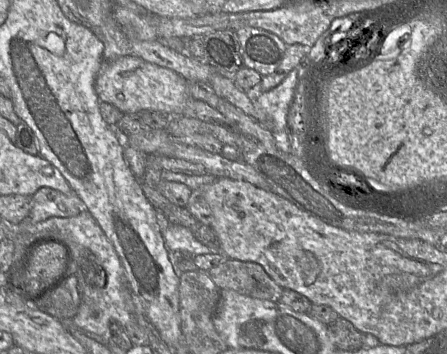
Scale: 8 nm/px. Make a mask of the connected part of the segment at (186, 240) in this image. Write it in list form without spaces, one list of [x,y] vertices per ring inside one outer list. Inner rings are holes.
[[[157,210],[157,219],[169,251],[187,252],[191,255],[211,254],[211,249],[199,242],[191,229],[179,224],[171,224],[162,211]]]

